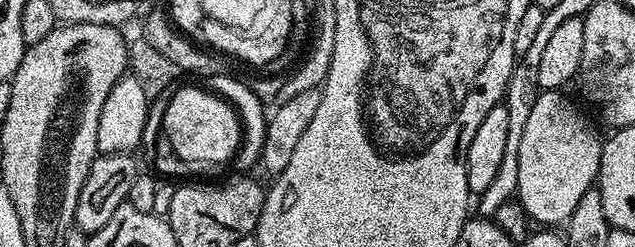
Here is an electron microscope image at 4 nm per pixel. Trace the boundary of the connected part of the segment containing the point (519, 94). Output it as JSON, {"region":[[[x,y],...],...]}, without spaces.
{"region":[[[538,32],[534,44],[527,49],[527,53],[520,56],[520,59],[513,66],[506,96],[503,100],[504,106],[508,109],[508,120],[510,122],[510,127],[507,128],[506,152],[503,153],[503,162],[499,165],[499,170],[494,180],[491,181],[484,193],[478,196],[475,209],[482,218],[492,218],[499,207],[516,196],[519,173],[519,146],[523,139],[523,128],[527,125],[527,120],[531,117],[531,109],[534,108],[535,101],[541,92],[539,85],[540,58],[546,46],[547,43],[541,43],[541,33]]]}

